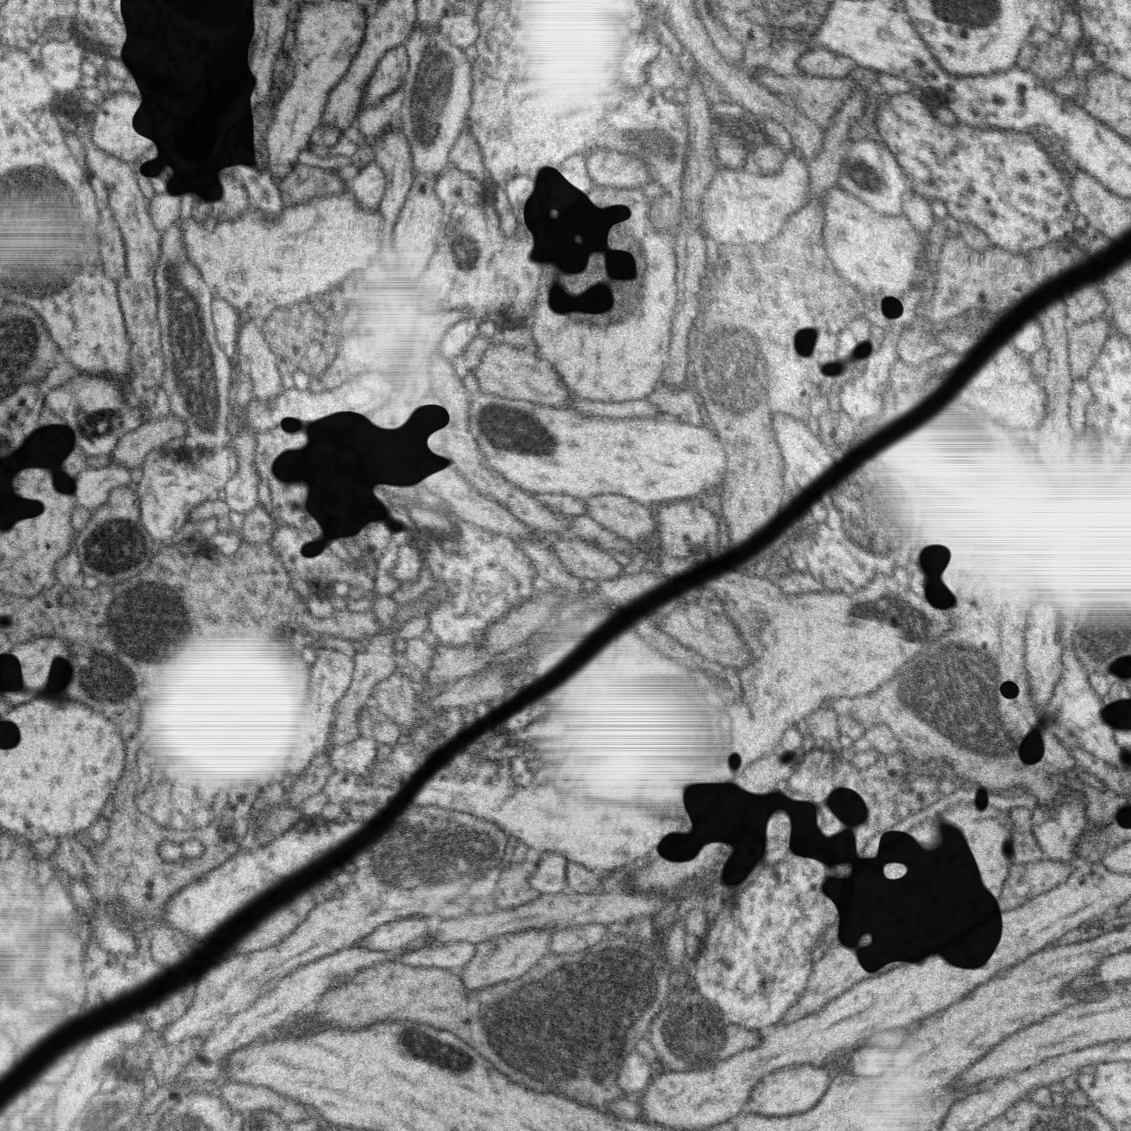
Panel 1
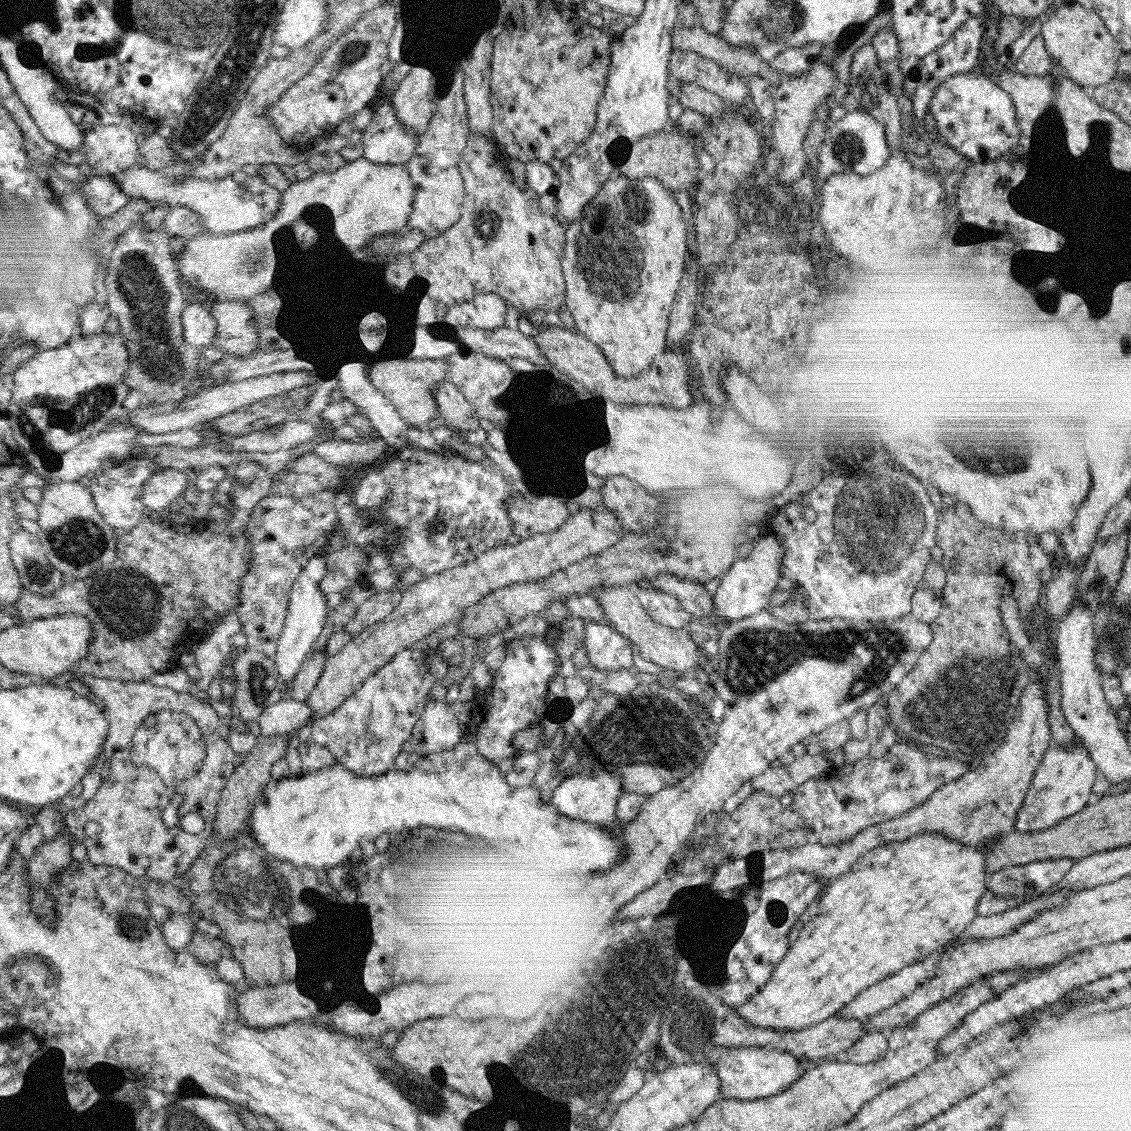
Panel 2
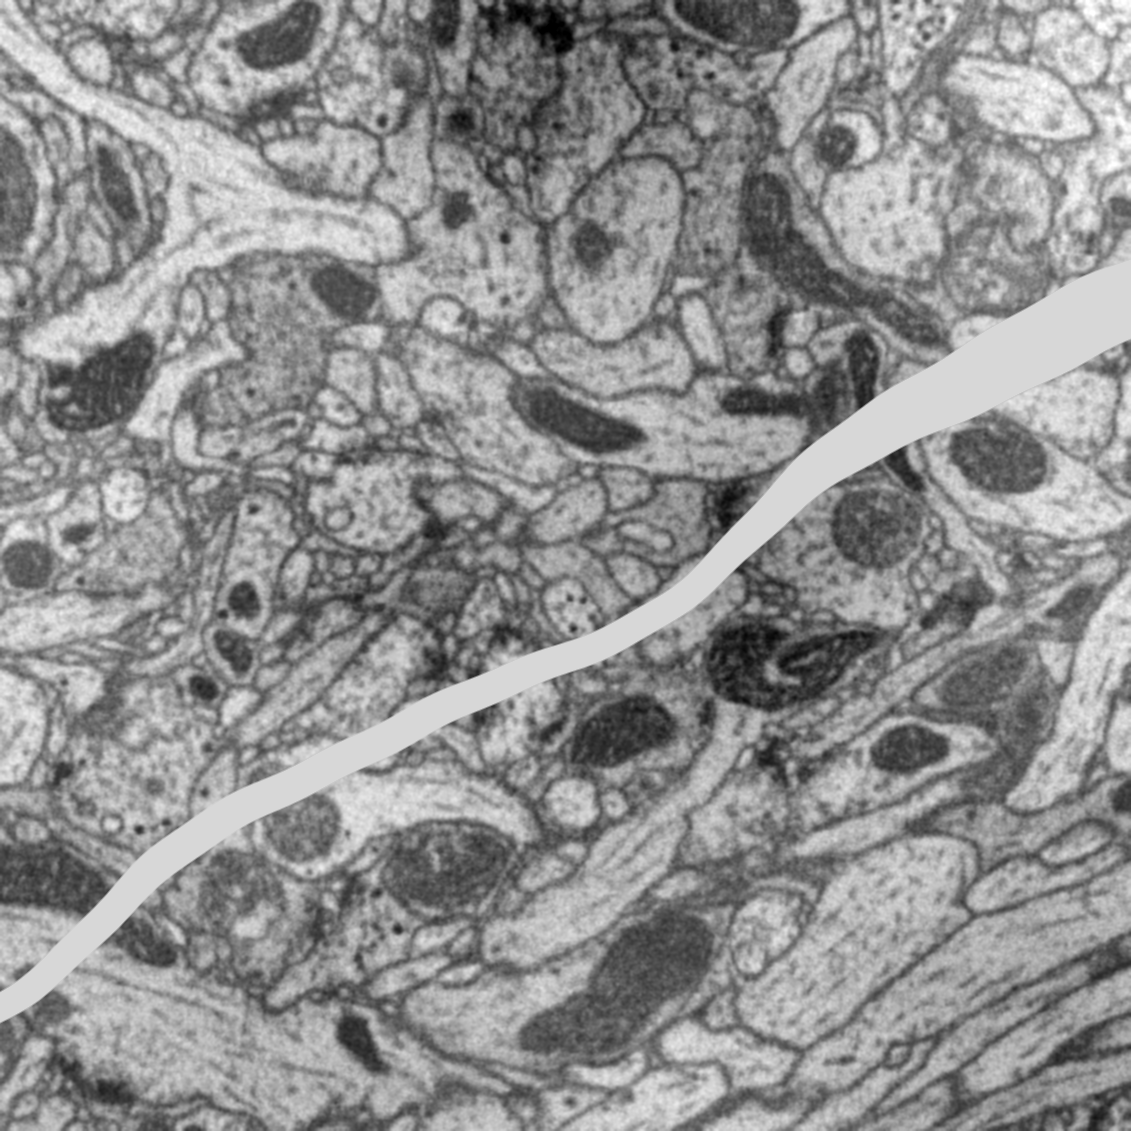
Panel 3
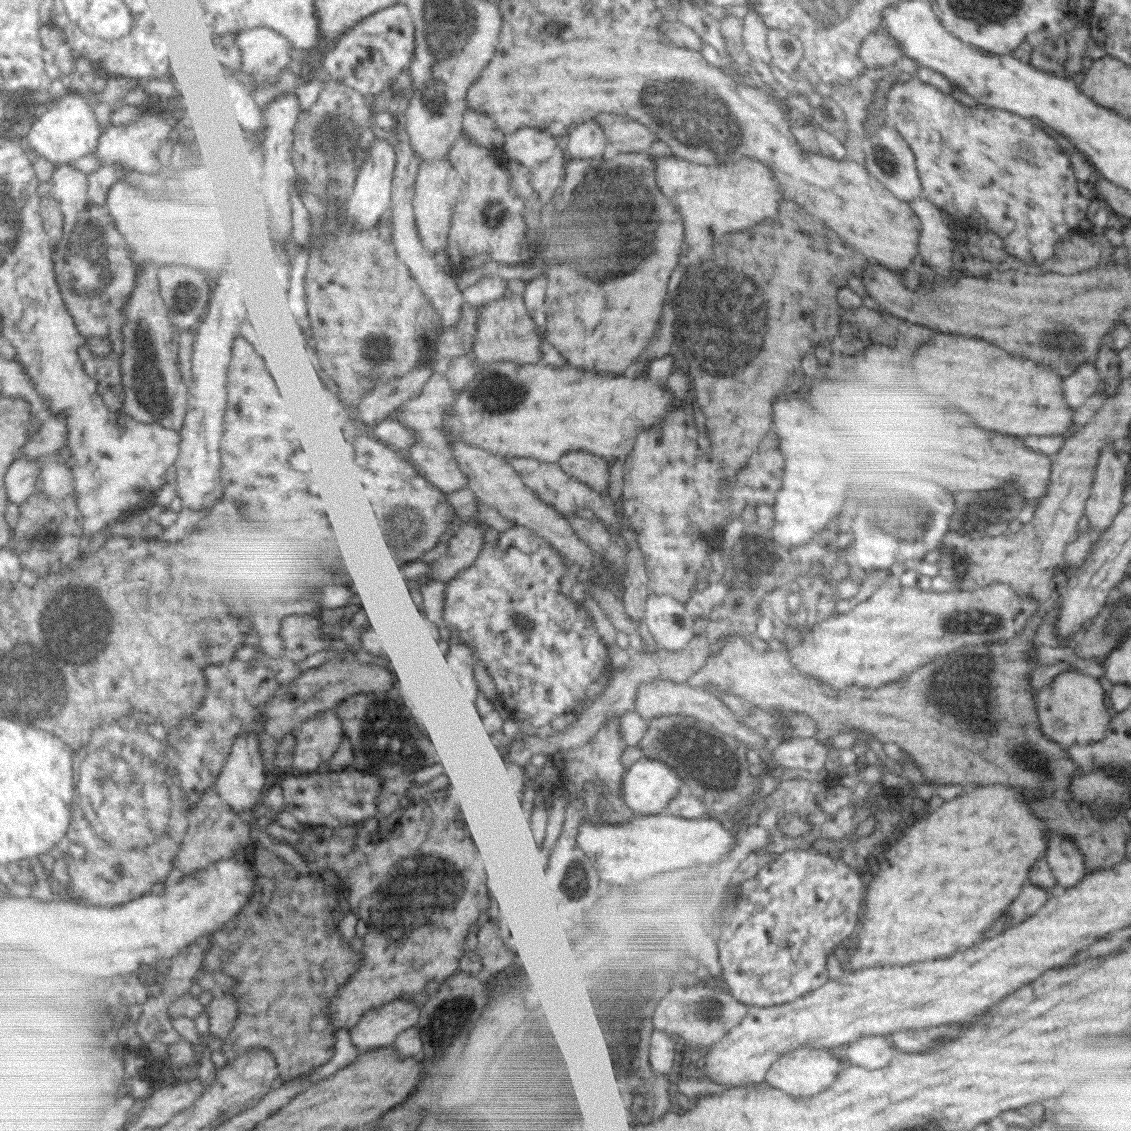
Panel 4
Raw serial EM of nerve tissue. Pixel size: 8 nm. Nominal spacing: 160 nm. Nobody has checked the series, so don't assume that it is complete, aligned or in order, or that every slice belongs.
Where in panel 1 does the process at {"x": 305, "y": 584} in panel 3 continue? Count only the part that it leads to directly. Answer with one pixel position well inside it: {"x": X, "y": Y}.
{"x": 330, "y": 678}

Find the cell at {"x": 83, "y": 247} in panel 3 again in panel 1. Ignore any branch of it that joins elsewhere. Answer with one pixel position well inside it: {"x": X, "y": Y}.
{"x": 112, "y": 246}

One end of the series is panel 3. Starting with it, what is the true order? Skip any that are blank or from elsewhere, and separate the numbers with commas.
3, 2, 1, 4

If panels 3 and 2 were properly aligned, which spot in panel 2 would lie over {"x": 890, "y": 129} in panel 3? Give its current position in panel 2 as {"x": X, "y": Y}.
{"x": 902, "y": 134}

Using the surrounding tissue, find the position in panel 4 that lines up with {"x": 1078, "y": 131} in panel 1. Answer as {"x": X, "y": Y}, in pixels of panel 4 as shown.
{"x": 1079, "y": 120}

